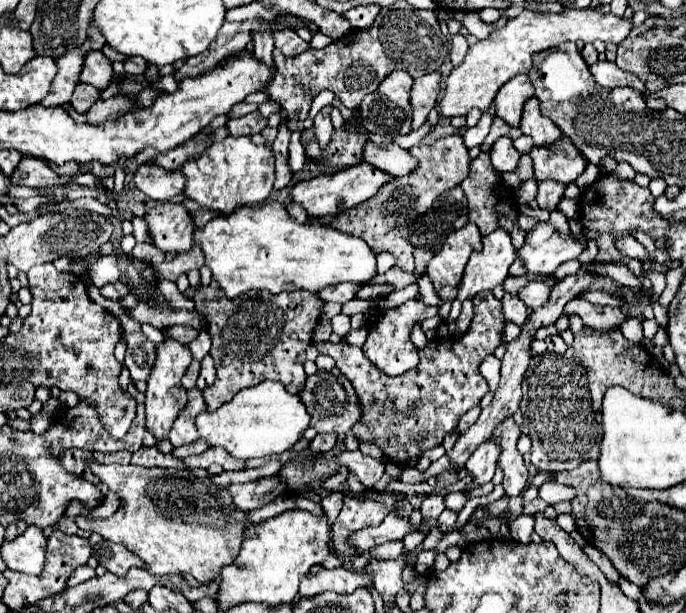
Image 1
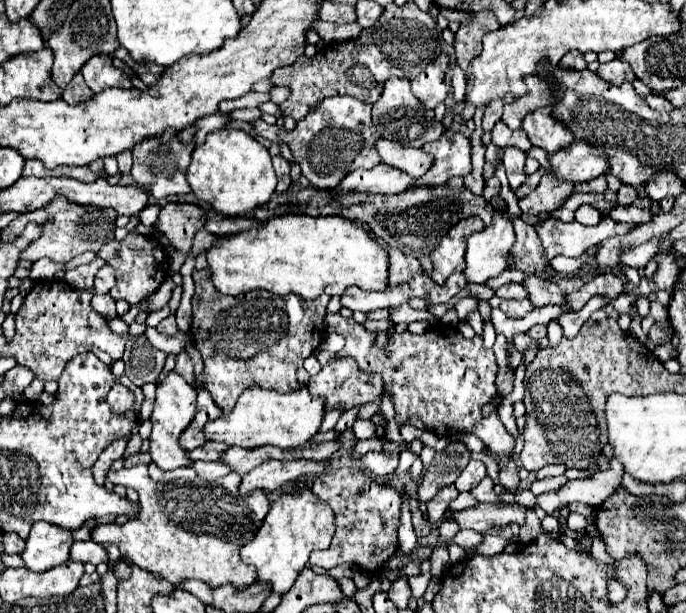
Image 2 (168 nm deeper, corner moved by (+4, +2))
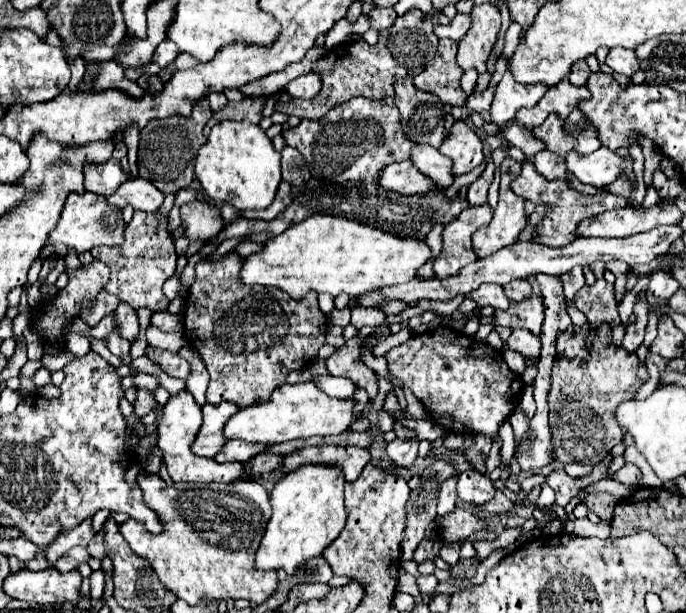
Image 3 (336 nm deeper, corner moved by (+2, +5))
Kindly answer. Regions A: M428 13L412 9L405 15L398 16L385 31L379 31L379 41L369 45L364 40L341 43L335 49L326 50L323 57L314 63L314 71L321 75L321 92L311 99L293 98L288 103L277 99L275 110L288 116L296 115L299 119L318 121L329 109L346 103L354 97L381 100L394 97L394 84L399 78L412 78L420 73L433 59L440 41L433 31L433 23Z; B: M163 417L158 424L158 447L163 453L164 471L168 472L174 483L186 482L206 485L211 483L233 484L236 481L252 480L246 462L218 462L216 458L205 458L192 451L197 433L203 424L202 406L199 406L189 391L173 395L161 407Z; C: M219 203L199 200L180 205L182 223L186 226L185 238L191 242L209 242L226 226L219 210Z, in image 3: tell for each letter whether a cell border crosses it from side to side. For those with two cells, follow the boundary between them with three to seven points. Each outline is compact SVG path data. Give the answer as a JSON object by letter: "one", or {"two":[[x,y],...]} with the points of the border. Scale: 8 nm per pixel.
{"A":"one","B":"one","C":"one"}

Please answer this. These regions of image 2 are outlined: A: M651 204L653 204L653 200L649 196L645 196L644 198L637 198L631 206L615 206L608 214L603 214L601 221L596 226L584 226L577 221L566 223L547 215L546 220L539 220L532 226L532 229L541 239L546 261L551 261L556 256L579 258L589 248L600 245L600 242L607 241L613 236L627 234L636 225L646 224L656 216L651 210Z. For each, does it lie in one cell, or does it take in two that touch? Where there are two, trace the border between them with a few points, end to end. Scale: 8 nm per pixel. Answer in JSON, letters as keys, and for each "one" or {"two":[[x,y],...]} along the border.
{"A":{"two":[[607,215],[619,221],[636,224]]}}

